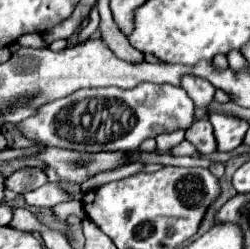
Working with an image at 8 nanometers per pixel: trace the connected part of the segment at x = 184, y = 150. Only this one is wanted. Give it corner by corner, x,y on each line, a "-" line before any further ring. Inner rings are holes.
183,140
181,144
177,144
177,148
173,148
171,154
173,154
173,156
193,156
193,158
199,156
197,148
193,148
193,144
187,142
187,140

